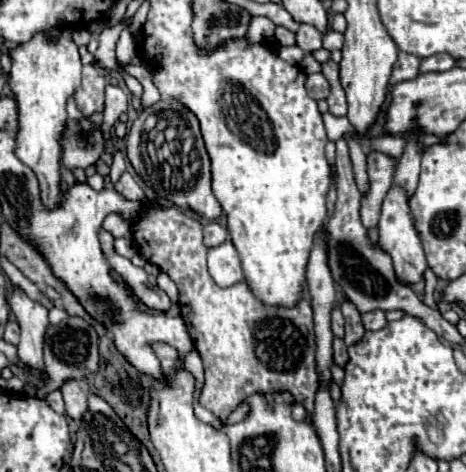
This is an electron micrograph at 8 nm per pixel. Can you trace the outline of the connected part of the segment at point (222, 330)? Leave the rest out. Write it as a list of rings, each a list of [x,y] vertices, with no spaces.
[[[146,207],[142,217],[132,223],[134,231],[134,245],[138,253],[158,265],[170,279],[178,285],[180,291],[180,309],[182,319],[190,331],[194,347],[202,355],[204,361],[204,387],[200,391],[198,403],[212,411],[220,423],[226,423],[226,417],[252,393],[276,393],[288,391],[296,403],[306,409],[306,419],[312,417],[314,411],[314,395],[318,391],[318,371],[316,371],[316,343],[314,343],[314,323],[312,323],[312,307],[308,291],[302,291],[300,303],[292,309],[286,307],[266,307],[262,305],[250,287],[240,281],[232,287],[220,289],[206,269],[206,253],[208,247],[202,243],[202,229],[204,225],[198,219],[184,215],[178,207]]]

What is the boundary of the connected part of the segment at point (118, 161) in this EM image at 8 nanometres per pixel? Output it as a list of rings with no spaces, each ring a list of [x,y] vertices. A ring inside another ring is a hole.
[[[116,151],[116,153],[114,153],[114,161],[112,161],[112,173],[110,173],[110,179],[112,179],[112,183],[116,183],[116,181],[120,179],[120,175],[124,173],[124,169],[126,169],[124,155]]]

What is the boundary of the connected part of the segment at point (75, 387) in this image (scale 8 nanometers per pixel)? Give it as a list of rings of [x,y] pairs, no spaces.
[[[72,379],[72,381],[66,381],[62,387],[62,397],[64,397],[64,403],[66,403],[66,413],[80,421],[88,409],[88,395],[90,395],[90,387],[84,379]]]

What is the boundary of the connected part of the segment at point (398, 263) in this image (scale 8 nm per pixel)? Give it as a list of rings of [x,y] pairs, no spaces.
[[[392,185],[392,189],[388,191],[384,203],[382,203],[382,213],[380,213],[380,221],[378,221],[378,233],[380,233],[380,247],[392,257],[394,269],[396,269],[396,277],[400,277],[400,281],[404,281],[406,285],[418,283],[424,277],[426,271],[426,257],[422,251],[422,243],[420,243],[420,235],[414,229],[414,221],[410,215],[410,207],[408,207],[408,197],[406,193]]]

